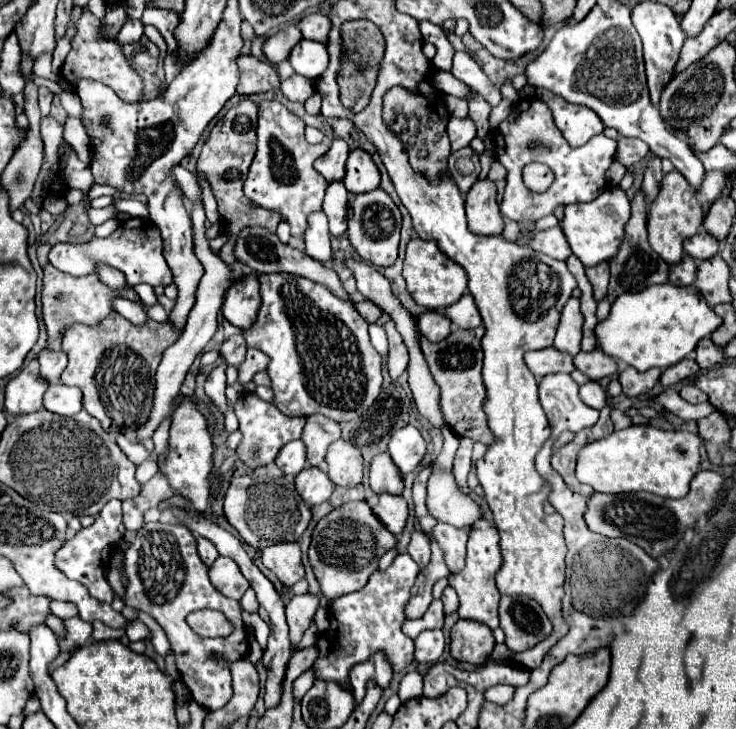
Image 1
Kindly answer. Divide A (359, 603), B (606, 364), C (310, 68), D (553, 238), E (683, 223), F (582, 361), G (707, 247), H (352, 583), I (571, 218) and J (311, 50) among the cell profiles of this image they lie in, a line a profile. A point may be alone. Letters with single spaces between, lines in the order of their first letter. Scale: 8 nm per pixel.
A
B F
C J
D
E
G
H
I

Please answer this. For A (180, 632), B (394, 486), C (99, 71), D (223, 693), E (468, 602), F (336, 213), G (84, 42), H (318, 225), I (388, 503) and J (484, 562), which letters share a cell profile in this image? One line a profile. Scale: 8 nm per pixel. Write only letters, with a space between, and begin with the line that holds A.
A D
B
C G
E J
F
H
I

